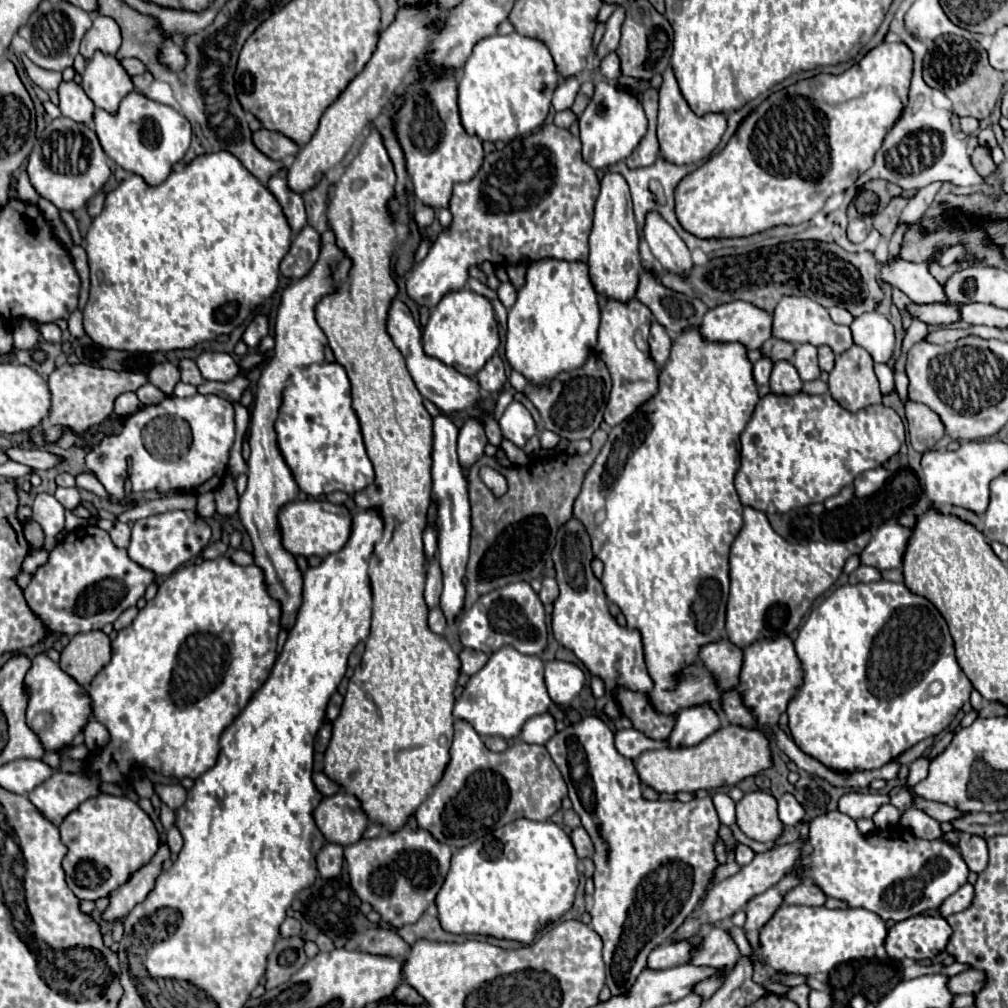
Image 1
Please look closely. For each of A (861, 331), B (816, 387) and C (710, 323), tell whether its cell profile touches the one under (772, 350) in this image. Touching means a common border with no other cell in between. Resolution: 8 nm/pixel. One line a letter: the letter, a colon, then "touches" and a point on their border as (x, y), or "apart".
A: apart
B: apart
C: touches (765, 341)

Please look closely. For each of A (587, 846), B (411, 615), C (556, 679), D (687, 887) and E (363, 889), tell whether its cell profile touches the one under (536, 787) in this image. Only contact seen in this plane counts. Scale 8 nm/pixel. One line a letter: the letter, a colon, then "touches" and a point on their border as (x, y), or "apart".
A: apart
B: touches (445, 767)
C: apart
D: touches (557, 768)
E: touches (436, 840)

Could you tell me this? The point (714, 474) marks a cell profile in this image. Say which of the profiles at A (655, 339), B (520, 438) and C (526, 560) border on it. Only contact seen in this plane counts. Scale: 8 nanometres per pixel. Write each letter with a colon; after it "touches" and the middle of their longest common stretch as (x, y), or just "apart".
A: touches (670, 351)
B: apart
C: touches (589, 469)

